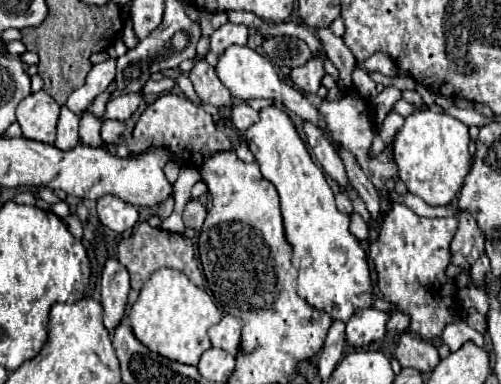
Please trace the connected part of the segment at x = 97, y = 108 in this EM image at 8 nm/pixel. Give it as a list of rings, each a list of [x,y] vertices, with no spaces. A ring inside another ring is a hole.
[[[110,85],[102,95],[98,95],[94,101],[92,101],[92,105],[90,105],[90,111],[92,111],[92,115],[94,117],[98,117],[98,119],[102,119],[104,117],[104,109],[106,109],[106,101],[110,99],[110,95],[112,95],[112,91],[114,91],[116,87],[114,85]]]

